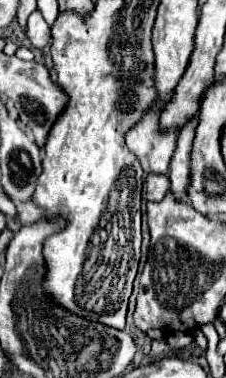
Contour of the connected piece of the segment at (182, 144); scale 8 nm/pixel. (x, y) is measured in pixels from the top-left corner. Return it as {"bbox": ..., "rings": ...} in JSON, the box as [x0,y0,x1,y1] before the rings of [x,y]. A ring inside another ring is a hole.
{"bbox":[169,115,197,199],"rings":[[[197,115],[187,127],[183,127],[183,131],[177,139],[177,149],[173,153],[171,167],[169,167],[171,189],[179,199],[183,197],[183,193],[189,185],[189,149],[191,149],[191,141],[193,141],[193,135],[195,135],[195,127],[197,127]]]}

